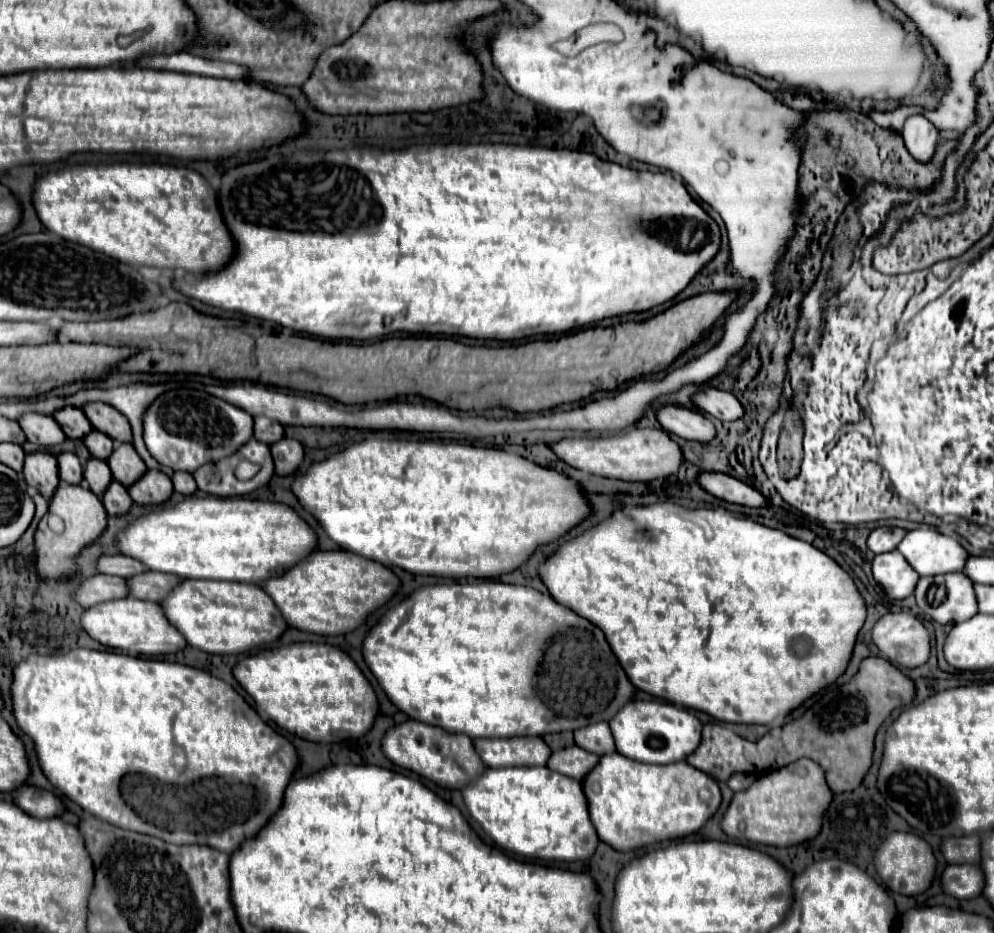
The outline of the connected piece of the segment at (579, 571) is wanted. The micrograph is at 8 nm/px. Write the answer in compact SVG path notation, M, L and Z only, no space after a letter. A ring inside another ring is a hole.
M657 503L647 507L623 507L617 515L609 517L601 525L585 531L585 535L575 541L565 543L553 557L549 557L541 565L541 579L545 581L549 593L561 605L573 609L577 615L589 619L597 627L603 629L613 653L617 655L631 683L659 699L665 699L673 705L681 705L687 709L703 711L717 721L725 723L745 723L745 725L773 725L785 719L791 711L801 707L811 695L821 689L833 685L847 669L849 659L853 655L853 647L857 641L857 633L861 631L867 607L857 591L849 573L845 573L829 555L815 549L813 545L789 537L779 529L765 527L746 516L731 515L723 507L716 509L685 509L675 503ZM797 637L805 637L811 643L811 651L805 657L797 657L791 651L791 645Z

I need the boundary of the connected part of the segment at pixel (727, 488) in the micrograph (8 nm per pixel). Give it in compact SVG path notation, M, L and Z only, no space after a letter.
M701 473L699 475L699 485L709 491L711 495L727 501L727 503L737 503L745 507L769 507L769 501L763 493L753 489L751 485L723 475L723 473Z

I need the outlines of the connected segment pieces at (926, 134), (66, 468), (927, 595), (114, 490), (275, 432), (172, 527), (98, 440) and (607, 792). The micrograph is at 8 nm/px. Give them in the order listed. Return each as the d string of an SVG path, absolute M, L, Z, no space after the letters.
M921 115L909 117L905 121L905 127L901 131L903 141L907 151L919 161L919 163L927 163L931 161L935 147L937 147L937 139L939 139L939 131Z
M61 453L57 457L57 461L59 461L59 477L61 477L61 481L65 481L69 485L83 483L83 465L77 459L77 455Z
M965 573L921 577L915 589L917 605L937 623L963 623L977 615L975 589Z
M113 481L107 487L107 491L101 497L101 501L103 501L103 505L105 505L109 515L125 515L125 513L129 513L131 505L133 505L131 495L127 493L127 489L121 483L117 483L117 481Z
M257 421L257 425L255 425L255 439L263 441L265 445L273 445L275 441L281 441L285 437L285 431L283 431L283 427L279 423L269 423L267 421L267 425L263 429L261 427L263 427L263 423Z
M187 497L173 507L163 505L119 533L121 553L139 559L151 571L175 573L183 579L225 579L253 585L283 575L317 551L317 543L311 525L289 505L219 497Z
M91 431L83 441L95 459L107 461L107 457L111 457L111 453L113 453L113 441L99 431Z
M619 753L603 755L599 765L585 777L583 789L599 839L621 853L697 833L721 805L717 781L685 761L647 765Z

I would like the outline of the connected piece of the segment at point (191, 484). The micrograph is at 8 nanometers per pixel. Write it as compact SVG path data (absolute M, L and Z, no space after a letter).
M175 473L173 475L173 485L175 485L175 491L181 493L181 495L193 495L197 491L197 485L195 485L195 479L189 475L189 473Z

